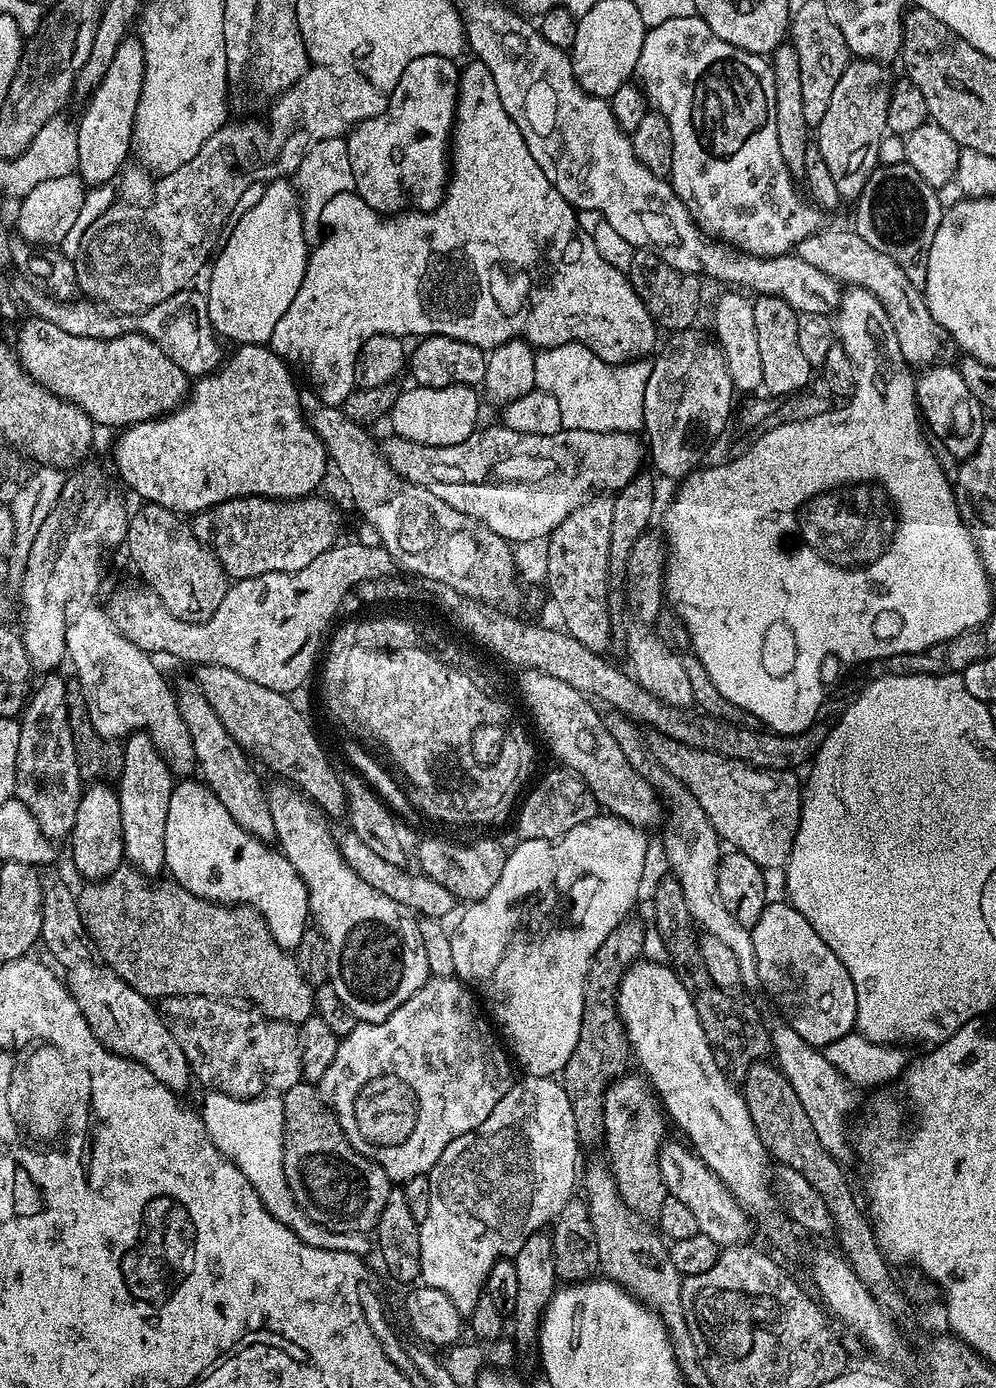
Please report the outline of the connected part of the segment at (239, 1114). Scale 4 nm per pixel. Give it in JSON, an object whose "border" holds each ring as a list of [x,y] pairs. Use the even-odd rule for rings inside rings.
{"border":[[[211,1090],[205,1091],[203,1094],[205,1095],[204,1108],[201,1107],[199,1113],[212,1144],[220,1151],[221,1156],[231,1160],[238,1166],[238,1170],[242,1170],[242,1174],[246,1174],[246,1178],[254,1186],[254,1190],[258,1190],[258,1198],[262,1202],[262,1206],[270,1215],[278,1218],[278,1222],[282,1222],[282,1226],[294,1230],[294,1234],[298,1234],[298,1238],[302,1238],[302,1242],[306,1242],[306,1246],[318,1246],[322,1250],[342,1250],[355,1256],[364,1256],[367,1253],[369,1237],[365,1233],[330,1230],[311,1220],[306,1214],[306,1210],[294,1198],[294,1194],[286,1182],[286,1170],[284,1169],[284,1102],[279,1095],[265,1094],[250,1100],[235,1100],[233,1096]]]}

